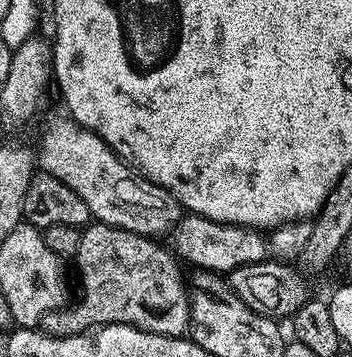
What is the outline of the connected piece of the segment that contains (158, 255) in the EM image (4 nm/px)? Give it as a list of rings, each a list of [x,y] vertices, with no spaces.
[[[91,224],[83,230],[81,248],[73,259],[79,265],[79,299],[70,306],[64,304],[57,310],[43,315],[41,329],[54,338],[85,334],[100,326],[111,323],[136,326],[150,334],[160,334],[170,338],[182,338],[191,329],[192,291],[187,291],[187,278],[183,275],[180,259],[170,249],[158,246],[154,237],[134,234],[128,230],[117,230],[114,226]]]

